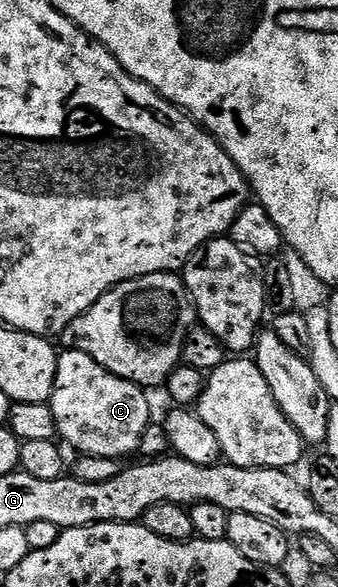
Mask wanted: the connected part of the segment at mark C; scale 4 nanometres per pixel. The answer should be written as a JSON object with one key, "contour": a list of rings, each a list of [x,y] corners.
{"contour":[[[66,348],[58,355],[48,412],[54,417],[57,437],[78,450],[79,455],[122,460],[125,454],[137,452],[146,434],[146,425],[150,422],[150,402],[146,394],[135,382],[124,380],[96,364],[92,356]]]}

